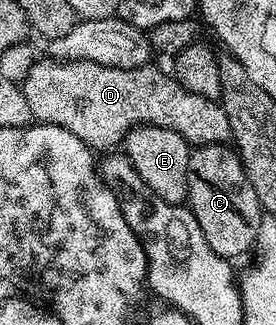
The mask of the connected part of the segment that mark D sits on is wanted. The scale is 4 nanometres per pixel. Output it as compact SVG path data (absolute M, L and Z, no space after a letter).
M35 60L20 83L31 118L72 131L91 150L110 151L121 146L126 133L137 125L168 127L192 147L221 145L231 140L228 115L221 104L204 95L192 95L169 72L161 73L157 64L117 69L91 61L45 60Z

